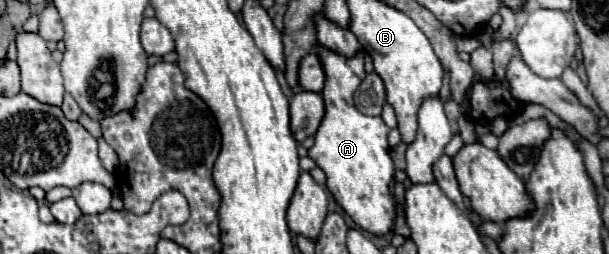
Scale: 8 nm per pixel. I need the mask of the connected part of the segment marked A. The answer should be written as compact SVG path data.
M317 46L317 56L321 56L325 72L325 88L321 92L325 102L325 116L315 134L315 144L307 156L315 160L315 164L325 172L329 192L357 226L369 234L387 234L395 218L391 192L395 166L387 144L389 128L381 116L361 114L353 104L353 92L365 78L365 50L361 48L355 56L345 58L329 48Z

